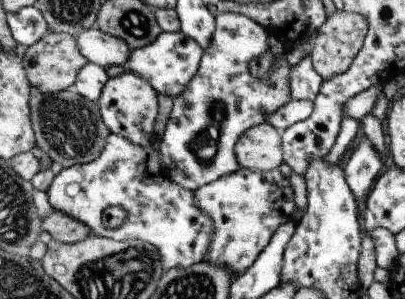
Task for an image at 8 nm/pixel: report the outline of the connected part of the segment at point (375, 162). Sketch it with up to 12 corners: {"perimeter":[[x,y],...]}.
{"perimeter":[[365,135],[342,169],[356,201],[366,201],[383,161]]}

